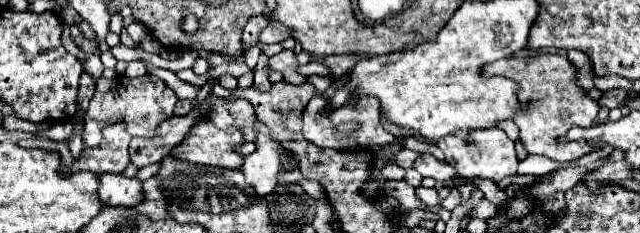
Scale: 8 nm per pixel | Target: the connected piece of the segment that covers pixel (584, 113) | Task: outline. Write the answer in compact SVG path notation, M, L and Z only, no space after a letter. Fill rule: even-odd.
M538 55L538 57L508 57L484 65L484 75L504 75L520 83L518 97L528 103L528 113L518 115L514 123L520 127L520 139L528 153L544 155L554 161L576 161L592 151L586 151L582 141L560 141L572 125L592 127L600 111L598 101L594 101L582 87L576 85L576 67L568 57L560 55Z

